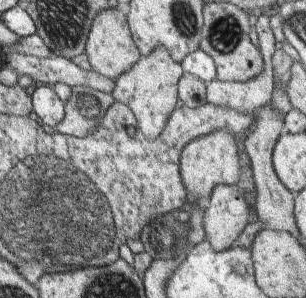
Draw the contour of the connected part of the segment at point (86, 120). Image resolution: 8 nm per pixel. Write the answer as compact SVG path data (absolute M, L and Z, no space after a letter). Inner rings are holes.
M84 86L71 87L71 95L64 103L65 120L57 128L53 127L54 132L65 132L69 135L69 122L72 126L72 134L85 136L91 130L95 130L107 109L114 102L113 95L106 94L97 89Z

